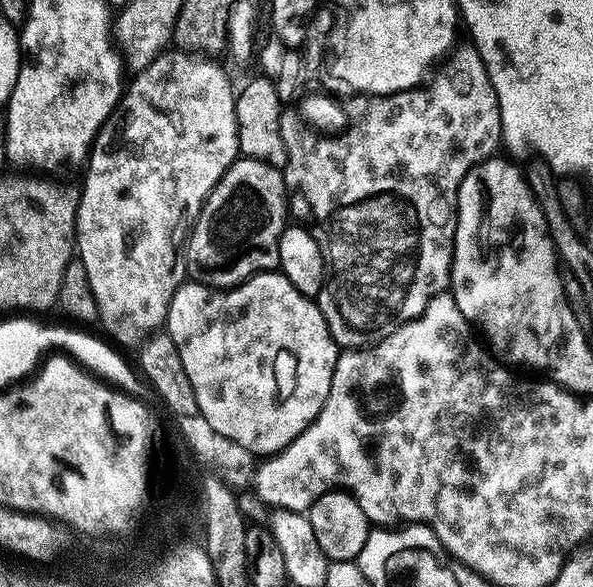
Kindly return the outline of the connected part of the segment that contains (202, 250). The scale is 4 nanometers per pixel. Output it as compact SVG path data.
M204 203L194 219L197 220L194 223L192 220L183 248L185 273L192 282L201 283L205 287L228 289L254 275L280 268L279 237L287 226L281 220L281 203Z

